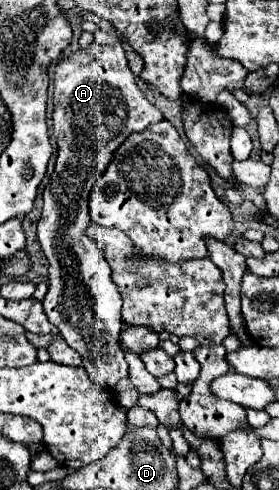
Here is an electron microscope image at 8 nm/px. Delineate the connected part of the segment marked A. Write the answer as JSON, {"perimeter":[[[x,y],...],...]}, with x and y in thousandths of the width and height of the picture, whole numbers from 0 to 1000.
{"perimeter":[[[348,61],[319,98],[204,131],[190,192],[190,273],[204,282],[204,335],[183,376],[154,388],[154,441],[133,482],[176,531],[176,592],[154,633],[226,694],[297,731],[297,751],[341,784],[405,796],[455,767],[455,739],[427,710],[434,604],[398,571],[398,543],[348,498],[297,473],[326,457],[319,396],[362,363],[405,310],[477,269],[570,249],[570,224],[520,200],[462,143],[434,69]]]}

